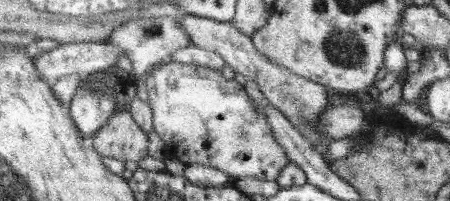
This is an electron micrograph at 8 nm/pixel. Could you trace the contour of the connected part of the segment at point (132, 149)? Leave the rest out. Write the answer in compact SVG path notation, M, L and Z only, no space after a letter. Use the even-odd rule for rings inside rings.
M116 111L91 140L102 157L137 162L148 156L148 132L136 123L130 111Z

